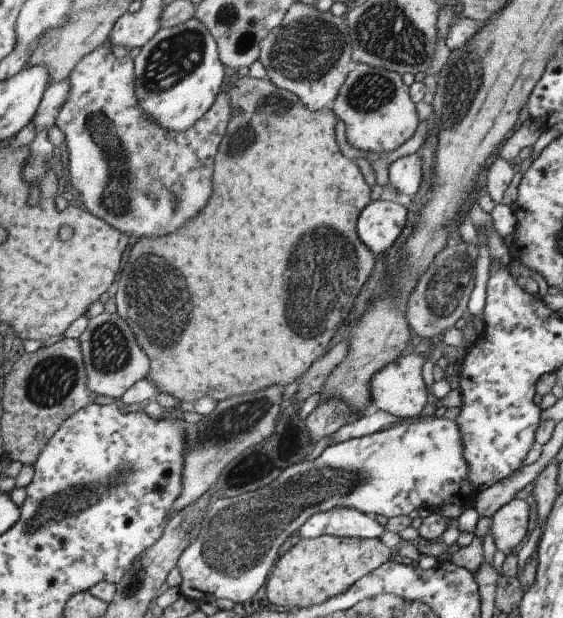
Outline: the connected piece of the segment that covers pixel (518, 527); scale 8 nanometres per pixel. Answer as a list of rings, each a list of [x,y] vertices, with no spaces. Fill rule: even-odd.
[[[511,499],[493,514],[491,519],[491,534],[497,550],[509,553],[525,536],[529,506],[523,499]]]

